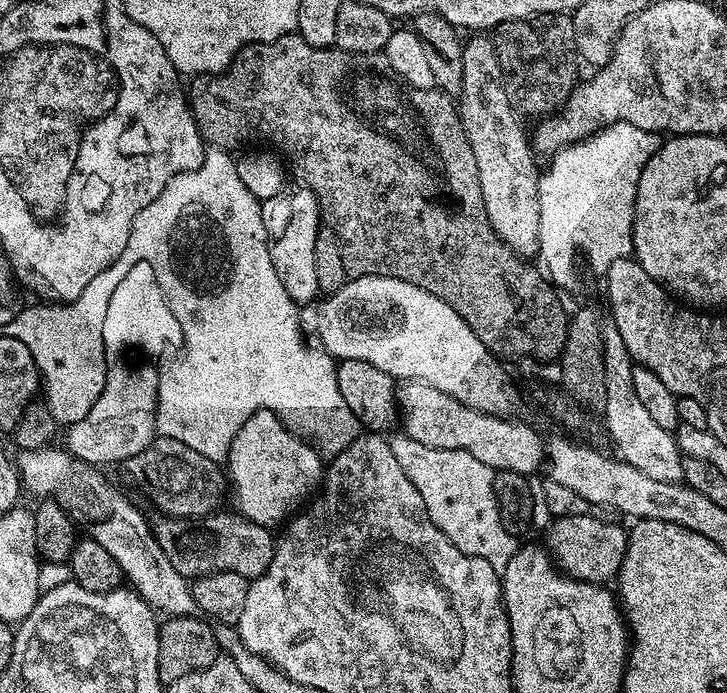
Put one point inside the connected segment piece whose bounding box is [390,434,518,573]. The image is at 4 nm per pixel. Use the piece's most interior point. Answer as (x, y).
(458, 491)

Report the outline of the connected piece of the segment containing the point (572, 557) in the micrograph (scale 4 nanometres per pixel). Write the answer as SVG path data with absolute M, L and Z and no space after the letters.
M562 516L553 519L546 529L546 547L557 568L566 576L588 583L607 583L619 573L625 548L628 545L627 531L623 525L589 516Z

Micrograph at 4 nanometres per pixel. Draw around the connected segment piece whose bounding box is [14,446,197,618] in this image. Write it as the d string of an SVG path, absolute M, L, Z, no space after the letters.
M47 446L36 451L17 451L14 465L20 475L21 485L36 496L56 496L55 503L63 508L77 525L92 524L87 535L118 562L127 583L157 613L165 617L191 616L197 611L192 597L189 577L178 574L166 558L162 546L152 533L149 517L144 517L132 505L128 496L123 496L106 477L99 467L75 459L63 447Z

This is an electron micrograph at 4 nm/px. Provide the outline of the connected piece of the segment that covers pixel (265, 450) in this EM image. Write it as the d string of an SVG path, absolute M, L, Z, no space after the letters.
M265 408L238 430L226 461L226 480L233 484L236 495L235 511L250 522L265 526L283 525L321 487L325 471L321 453Z

